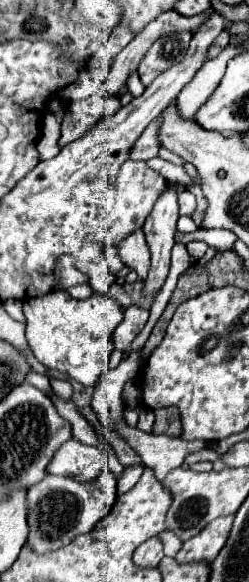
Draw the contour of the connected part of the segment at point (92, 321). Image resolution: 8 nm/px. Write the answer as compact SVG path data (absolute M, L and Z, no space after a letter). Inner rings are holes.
M53 291L41 299L25 301L23 313L27 317L27 343L35 359L45 367L67 373L87 387L95 385L103 363L113 351L113 331L123 319L123 307L105 295L91 295L79 301L67 291Z

